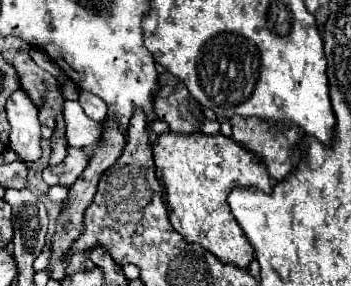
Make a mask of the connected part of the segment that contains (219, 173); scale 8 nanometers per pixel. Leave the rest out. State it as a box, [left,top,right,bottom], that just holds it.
[153,134,273,270]

